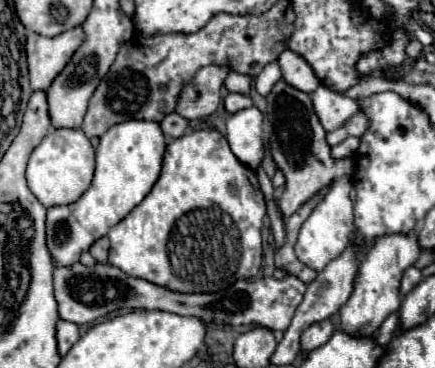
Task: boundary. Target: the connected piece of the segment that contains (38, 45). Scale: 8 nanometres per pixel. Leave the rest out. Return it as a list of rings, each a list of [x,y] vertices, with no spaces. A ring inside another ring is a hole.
[[[80,26],[66,30],[54,38],[44,38],[34,32],[28,34],[26,56],[32,90],[46,90],[70,62],[72,54],[84,42],[84,38],[86,34]]]

